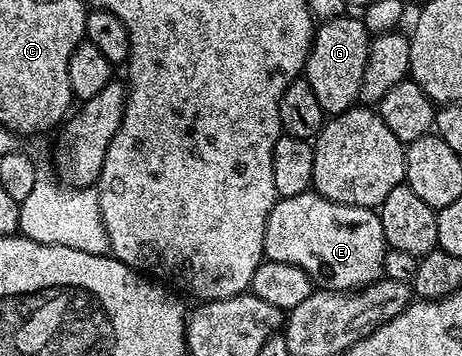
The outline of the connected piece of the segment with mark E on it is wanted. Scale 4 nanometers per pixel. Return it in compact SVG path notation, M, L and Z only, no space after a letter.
M314 190L276 199L263 235L263 254L266 259L297 266L320 289L333 292L349 292L364 288L366 284L374 284L380 279L383 259L388 251L387 239L381 230L381 218L376 209L334 204Z

